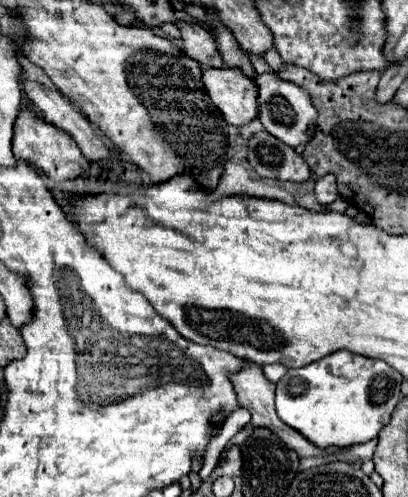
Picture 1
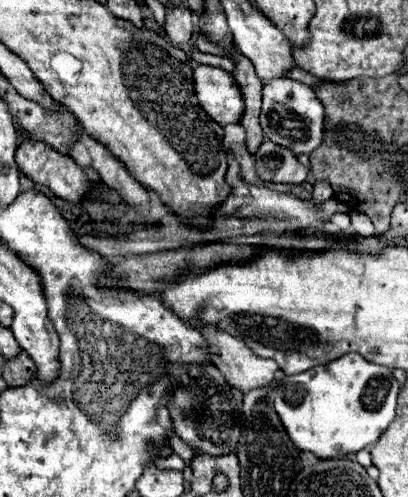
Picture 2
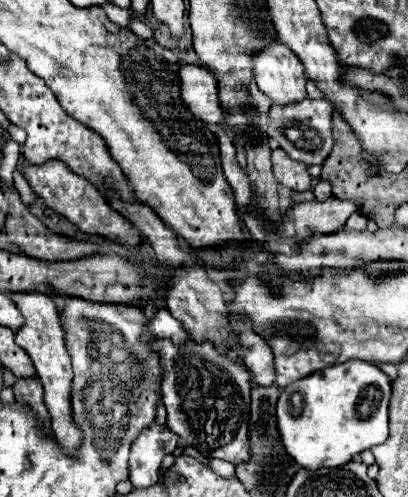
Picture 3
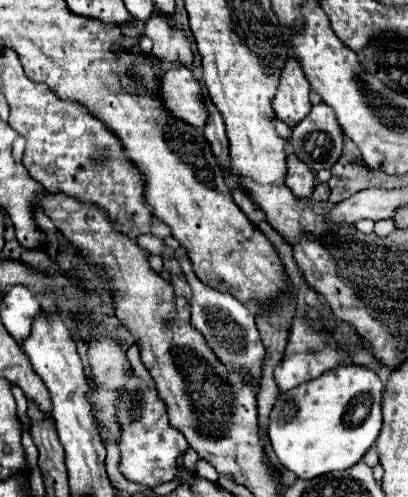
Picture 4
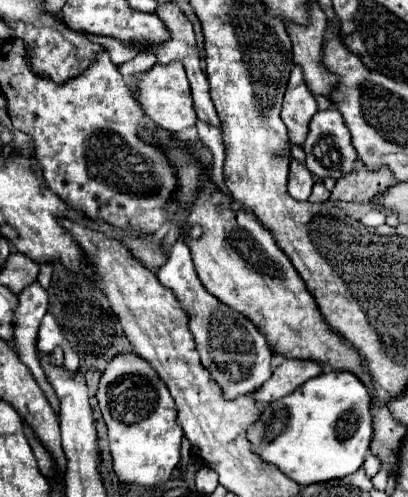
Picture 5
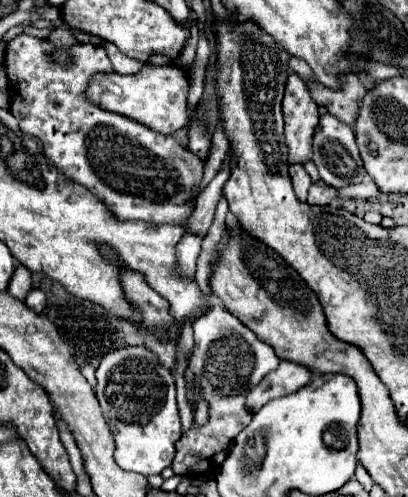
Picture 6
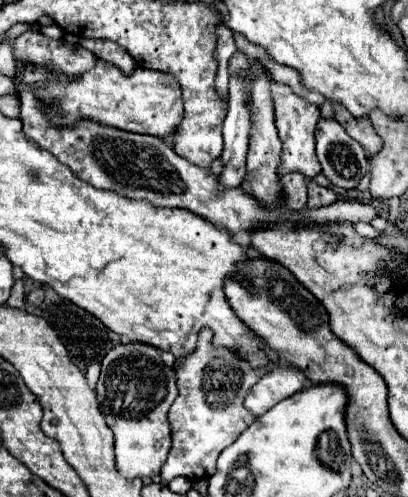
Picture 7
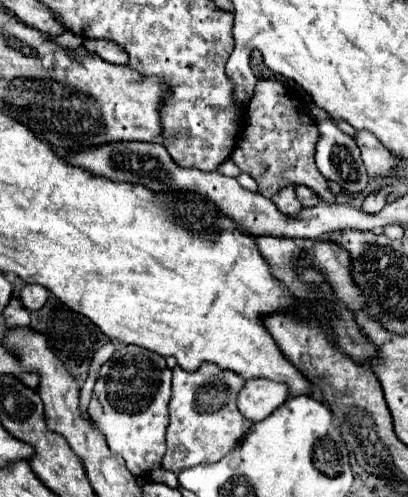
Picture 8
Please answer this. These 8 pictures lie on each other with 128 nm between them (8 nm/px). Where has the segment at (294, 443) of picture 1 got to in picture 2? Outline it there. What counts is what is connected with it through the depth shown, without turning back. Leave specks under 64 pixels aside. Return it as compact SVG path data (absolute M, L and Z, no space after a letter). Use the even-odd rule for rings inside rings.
M206 326L202 330L202 336L208 342L208 352L212 356L212 362L218 366L218 370L226 376L226 382L232 384L234 388L240 388L242 392L248 392L250 388L258 388L258 386L266 386L274 382L274 372L278 370L278 364L274 360L264 360L260 356L256 356L244 340L230 336L228 332L218 330L216 326Z

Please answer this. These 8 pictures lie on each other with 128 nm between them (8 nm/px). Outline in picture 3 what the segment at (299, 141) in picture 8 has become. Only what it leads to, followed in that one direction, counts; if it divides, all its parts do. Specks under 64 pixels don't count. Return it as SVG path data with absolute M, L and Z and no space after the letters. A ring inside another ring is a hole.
M276 40L252 60L258 90L264 92L272 104L288 106L306 98L304 68L288 46Z

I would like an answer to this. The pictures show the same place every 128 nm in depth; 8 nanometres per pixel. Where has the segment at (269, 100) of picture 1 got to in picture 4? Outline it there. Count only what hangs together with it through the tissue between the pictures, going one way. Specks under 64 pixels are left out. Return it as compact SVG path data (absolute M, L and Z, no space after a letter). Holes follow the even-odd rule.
M312 106L312 112L292 130L294 154L312 172L330 170L342 156L344 134L330 106Z

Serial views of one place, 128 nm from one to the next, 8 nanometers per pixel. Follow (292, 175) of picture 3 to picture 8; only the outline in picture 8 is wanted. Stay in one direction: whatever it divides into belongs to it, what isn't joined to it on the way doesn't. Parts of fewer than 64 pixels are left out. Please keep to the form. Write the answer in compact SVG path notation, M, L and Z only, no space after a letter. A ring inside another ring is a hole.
M288 186L288 188L282 188L280 192L276 192L272 196L272 202L276 204L276 208L288 216L288 218L294 218L296 214L300 214L300 202L296 200L296 192L294 192L294 186Z

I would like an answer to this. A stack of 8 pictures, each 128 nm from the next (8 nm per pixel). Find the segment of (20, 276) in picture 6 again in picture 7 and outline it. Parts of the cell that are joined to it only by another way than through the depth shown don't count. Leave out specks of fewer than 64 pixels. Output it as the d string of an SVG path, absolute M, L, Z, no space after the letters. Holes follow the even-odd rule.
M22 280L14 282L12 294L10 294L10 298L8 298L6 304L8 304L10 308L18 308L18 310L24 310L24 308L26 308L26 306L24 306L24 284L22 284Z

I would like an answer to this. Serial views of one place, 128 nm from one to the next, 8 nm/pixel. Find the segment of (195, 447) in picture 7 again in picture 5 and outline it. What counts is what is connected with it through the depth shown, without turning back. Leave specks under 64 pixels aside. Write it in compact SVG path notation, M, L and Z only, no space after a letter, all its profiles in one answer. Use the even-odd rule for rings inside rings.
M192 226L184 236L176 240L176 244L170 248L168 262L156 272L156 276L162 286L174 292L182 308L190 314L190 332L194 334L202 366L210 370L210 378L218 382L224 400L234 400L238 396L252 394L256 388L260 388L260 384L264 384L272 376L272 350L264 336L258 332L254 324L250 324L248 318L244 318L230 306L222 304L200 284L200 278L194 270L194 262L190 256L190 248L184 242L186 236L200 238L202 236L200 226ZM226 384L230 386L234 384L240 388L226 388Z

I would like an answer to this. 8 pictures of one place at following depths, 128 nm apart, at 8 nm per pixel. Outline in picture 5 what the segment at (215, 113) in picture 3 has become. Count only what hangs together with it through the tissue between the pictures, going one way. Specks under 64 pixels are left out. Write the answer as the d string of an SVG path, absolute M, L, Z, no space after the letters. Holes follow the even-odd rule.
M156 62L148 72L144 72L136 80L136 102L144 110L144 114L158 126L164 128L166 132L180 132L184 128L190 128L196 124L196 112L192 104L192 94L190 94L190 84L186 80L184 66L180 62L170 62L170 64L160 64Z

